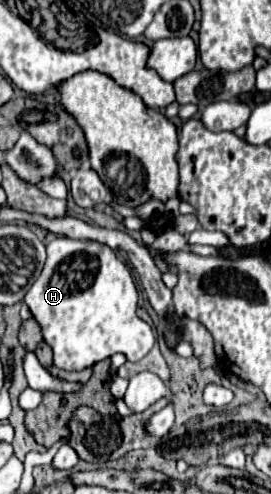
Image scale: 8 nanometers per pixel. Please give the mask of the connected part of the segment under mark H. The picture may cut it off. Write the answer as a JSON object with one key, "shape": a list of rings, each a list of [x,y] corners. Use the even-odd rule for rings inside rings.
{"shape":[[[55,237],[47,243],[47,261],[39,279],[25,295],[25,304],[35,321],[43,329],[43,339],[55,353],[55,365],[63,371],[83,371],[115,353],[123,353],[127,361],[141,361],[153,347],[153,329],[137,317],[137,287],[123,261],[103,243],[75,241],[69,237]]]}

